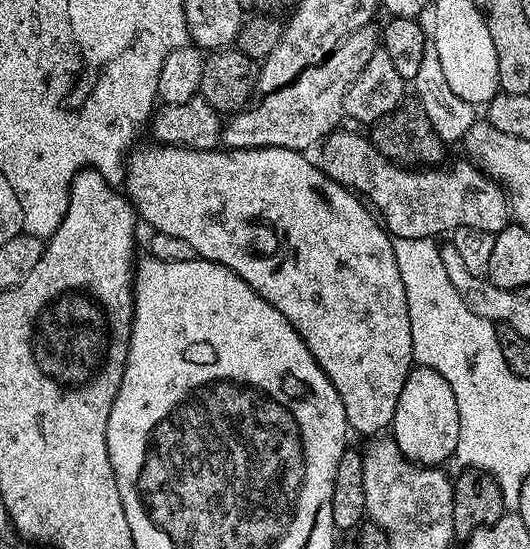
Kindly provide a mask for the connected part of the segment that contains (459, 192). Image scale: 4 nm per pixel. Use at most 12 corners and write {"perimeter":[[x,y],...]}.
{"perimeter":[[367,136],[324,138],[325,175],[392,237],[498,234],[508,194],[471,160],[401,167]]}

